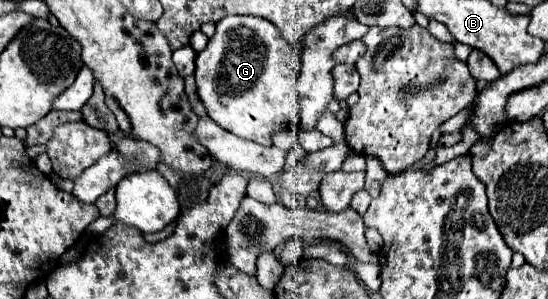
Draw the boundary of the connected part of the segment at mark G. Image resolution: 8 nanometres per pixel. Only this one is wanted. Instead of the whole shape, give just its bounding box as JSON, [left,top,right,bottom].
[196,16,300,146]

